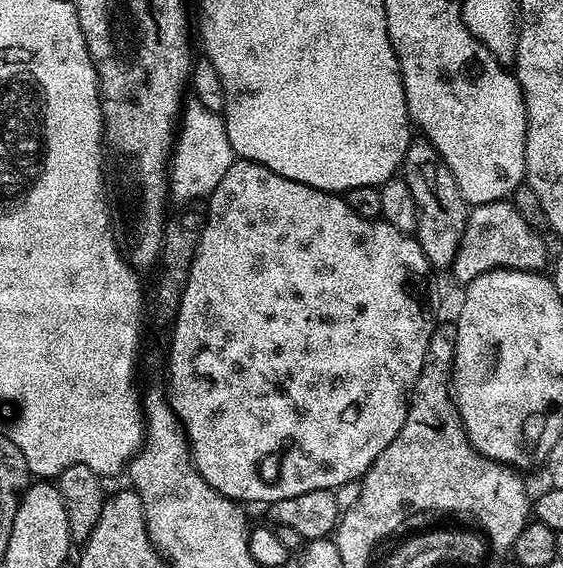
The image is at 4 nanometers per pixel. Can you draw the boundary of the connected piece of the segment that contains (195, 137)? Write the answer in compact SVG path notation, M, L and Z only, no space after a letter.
M188 102L182 108L181 126L169 155L170 198L179 199L180 204L185 204L210 196L211 191L217 189L217 181L225 177L229 165L236 158L235 150L229 145L226 122L216 112L205 109L205 105Z

